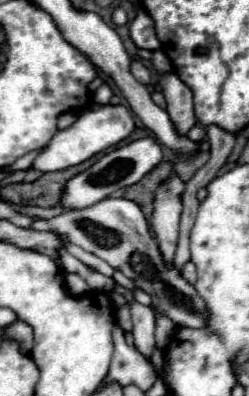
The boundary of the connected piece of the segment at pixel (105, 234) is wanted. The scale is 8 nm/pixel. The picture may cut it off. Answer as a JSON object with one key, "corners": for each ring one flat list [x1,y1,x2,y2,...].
{"corners":[[106,198,82,210,66,210,48,220,32,220,30,228,38,232,64,234,70,242,78,244,86,252,94,252,112,268,120,270,124,276,134,280,138,288,150,294,158,312,168,316,172,322,190,328,198,328,202,326,202,322,206,322,206,304,202,302,202,298,198,298,194,286,188,284,172,264,164,262,156,240,150,236,148,222,136,202,126,198]]}

